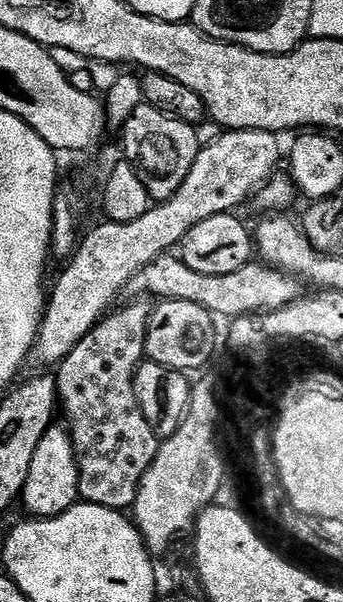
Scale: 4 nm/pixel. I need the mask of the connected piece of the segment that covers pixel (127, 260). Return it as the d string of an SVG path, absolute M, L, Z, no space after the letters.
M233 129L220 132L216 141L211 141L202 146L189 171L185 183L168 201L152 204L141 219L133 219L133 223L117 223L116 221L104 220L103 225L96 229L86 230L85 236L80 240L73 256L66 262L63 274L55 281L55 290L50 290L45 301L43 321L39 324L39 334L35 340L35 346L31 349L30 364L58 366L65 360L69 351L93 331L98 321L107 316L109 310L116 304L115 299L119 292L126 290L127 284L133 280L140 271L153 263L153 259L170 254L171 249L182 242L183 237L197 223L205 223L205 219L213 219L213 215L231 213L246 199L247 196L258 194L259 190L276 176L279 165L279 141L280 138L274 133L265 131L253 131L252 129Z

